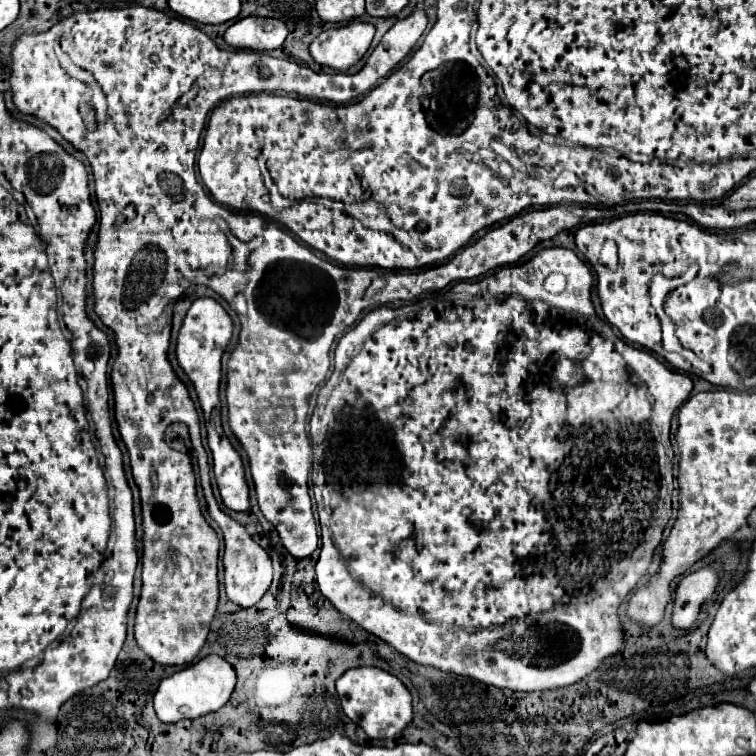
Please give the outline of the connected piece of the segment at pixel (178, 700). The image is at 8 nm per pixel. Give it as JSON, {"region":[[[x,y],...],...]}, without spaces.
{"region":[[[208,654],[206,658],[182,668],[180,672],[176,672],[176,674],[172,674],[172,676],[168,676],[160,682],[160,686],[154,694],[156,716],[162,722],[172,724],[172,722],[178,722],[182,718],[194,720],[198,716],[216,712],[230,700],[230,694],[232,694],[234,686],[236,686],[234,668],[222,656]]]}

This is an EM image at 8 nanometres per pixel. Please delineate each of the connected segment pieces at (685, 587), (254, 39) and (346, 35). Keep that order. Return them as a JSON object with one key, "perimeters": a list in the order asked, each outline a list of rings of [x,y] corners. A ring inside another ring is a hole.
{"perimeters":[[[[718,564],[710,568],[702,568],[692,576],[684,576],[676,588],[674,598],[674,614],[672,624],[680,630],[690,630],[700,614],[702,604],[714,594],[720,572]]],[[[248,16],[234,22],[226,32],[224,40],[236,48],[250,50],[274,50],[280,48],[288,36],[288,28],[282,20]]],[[[350,22],[340,28],[324,30],[318,40],[310,44],[312,58],[336,70],[348,70],[370,48],[374,26],[370,22]]]]}

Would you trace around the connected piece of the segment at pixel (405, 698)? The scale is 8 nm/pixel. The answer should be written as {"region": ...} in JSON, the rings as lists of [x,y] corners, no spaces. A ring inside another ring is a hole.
{"region":[[[352,668],[336,680],[344,714],[356,722],[370,738],[396,738],[412,722],[412,696],[406,686],[380,668]]]}

